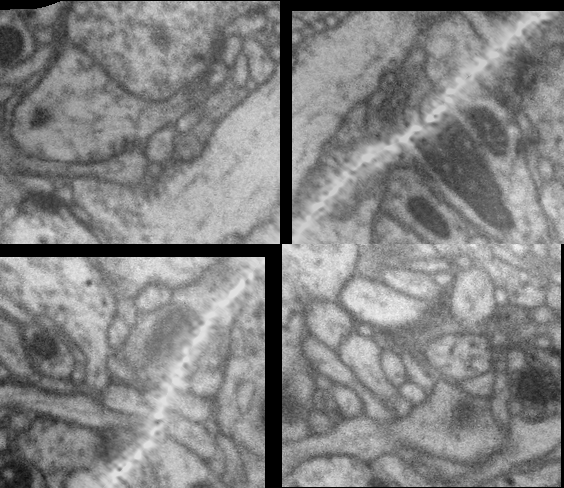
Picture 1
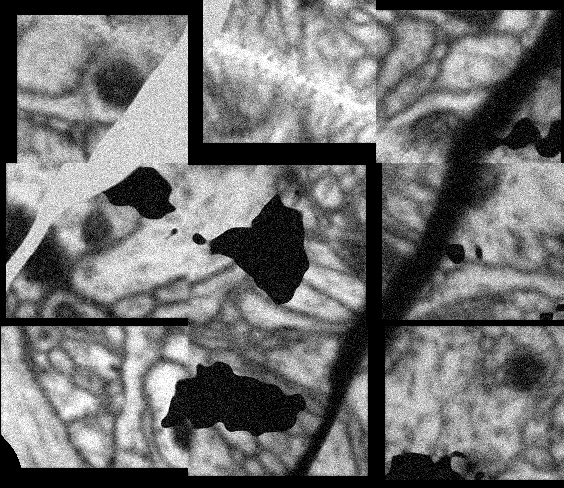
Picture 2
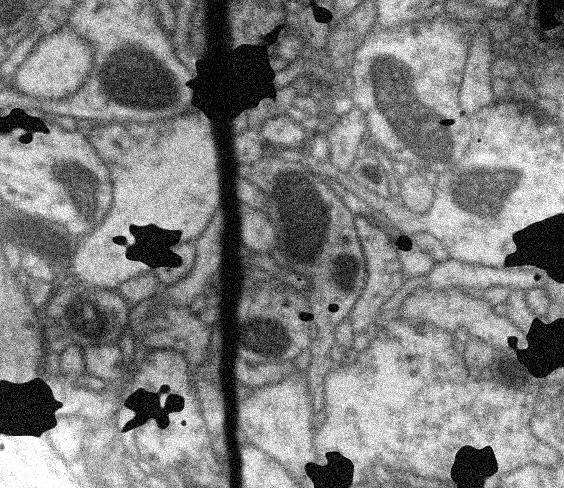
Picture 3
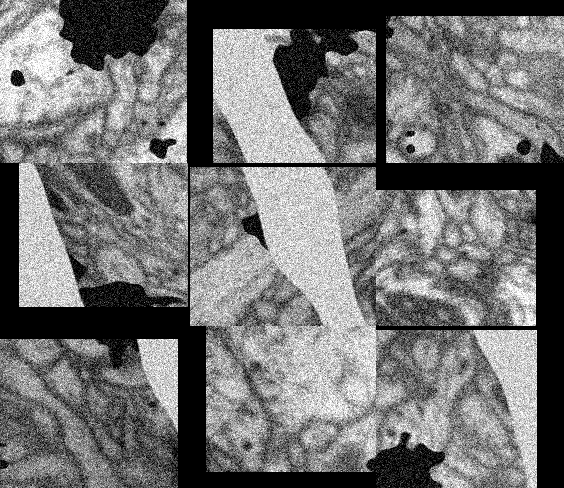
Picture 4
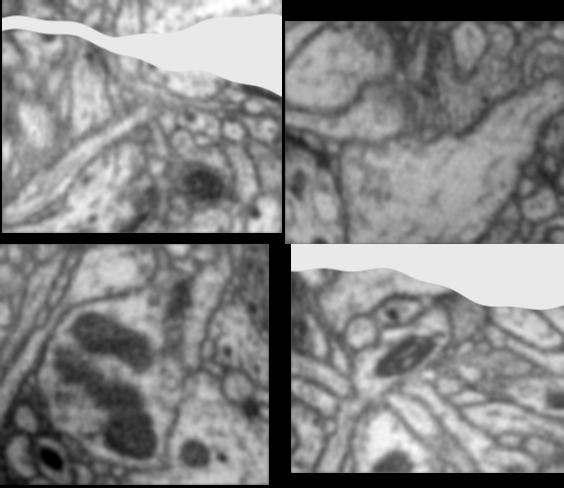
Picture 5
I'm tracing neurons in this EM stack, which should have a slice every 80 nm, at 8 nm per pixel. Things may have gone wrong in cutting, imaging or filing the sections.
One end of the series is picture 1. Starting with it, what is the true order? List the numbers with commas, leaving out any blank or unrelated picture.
1, 4, 5, 2, 3

